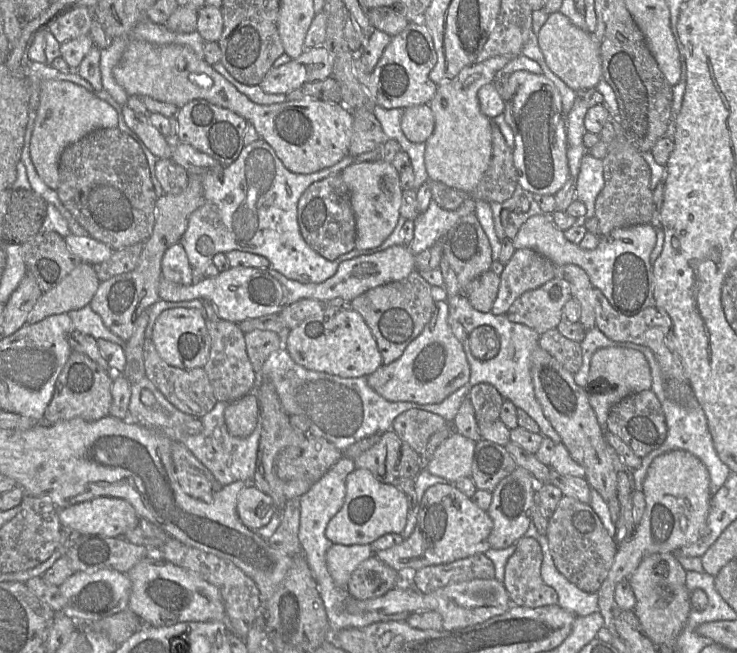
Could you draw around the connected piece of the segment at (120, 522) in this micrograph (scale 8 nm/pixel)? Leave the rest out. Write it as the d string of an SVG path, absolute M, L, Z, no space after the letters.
M97 497L66 508L59 508L63 527L84 534L123 537L139 526L140 517L134 507L124 499Z

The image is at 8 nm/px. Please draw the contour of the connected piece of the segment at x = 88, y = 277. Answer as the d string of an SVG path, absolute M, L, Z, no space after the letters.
M80 263L57 286L41 295L29 313L26 324L89 306L100 283L95 267Z

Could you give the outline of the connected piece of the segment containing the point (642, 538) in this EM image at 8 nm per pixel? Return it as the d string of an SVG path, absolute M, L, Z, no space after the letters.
M676 449L657 456L650 464L643 482L645 511L630 540L618 545L617 552L607 579L618 583L629 579L640 562L650 554L674 553L678 549L694 543L702 534L710 510L710 476L703 462L692 453Z

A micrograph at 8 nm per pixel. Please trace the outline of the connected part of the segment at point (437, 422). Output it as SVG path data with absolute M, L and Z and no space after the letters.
M413 408L398 415L390 430L421 455L429 438L447 424L451 423L435 413Z

